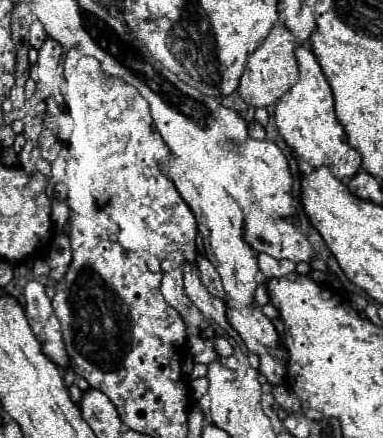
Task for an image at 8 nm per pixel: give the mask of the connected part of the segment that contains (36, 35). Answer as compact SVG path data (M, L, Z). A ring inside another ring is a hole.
M33 22L31 32L29 32L29 44L31 44L35 50L39 50L39 48L47 42L47 38L49 38L49 36L47 36L43 24L41 24L41 22Z

